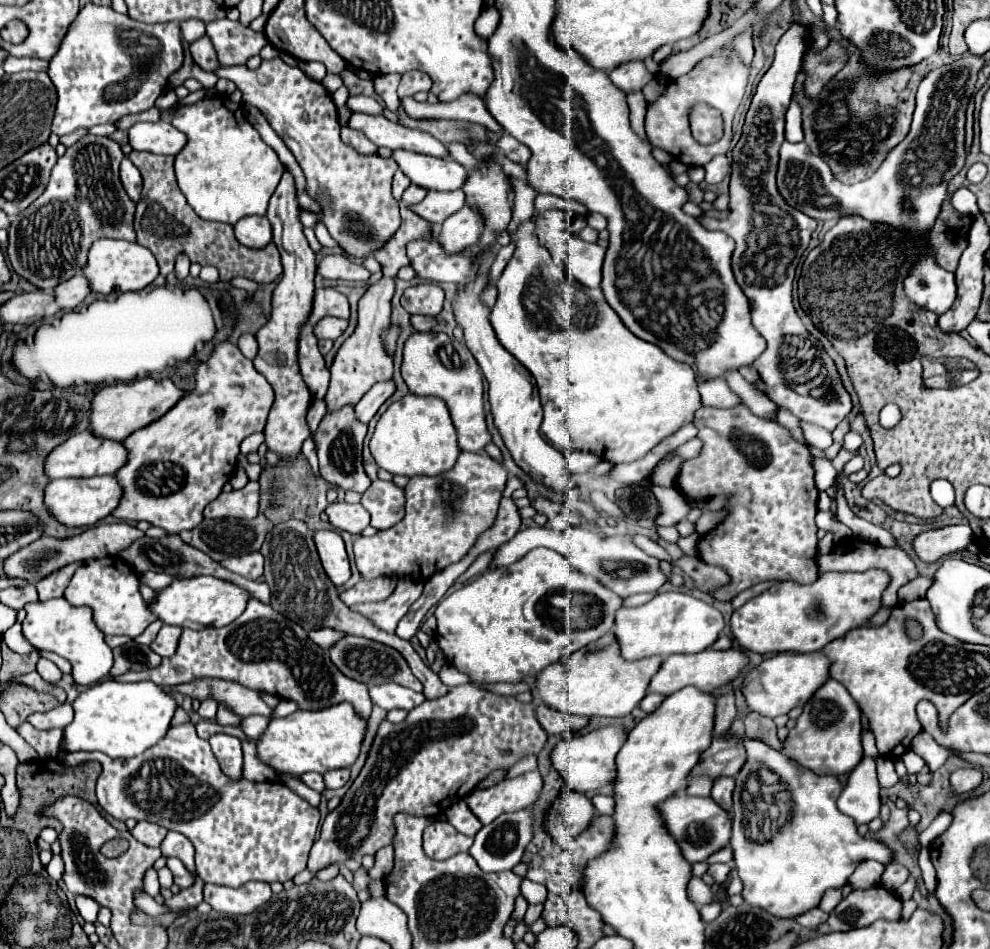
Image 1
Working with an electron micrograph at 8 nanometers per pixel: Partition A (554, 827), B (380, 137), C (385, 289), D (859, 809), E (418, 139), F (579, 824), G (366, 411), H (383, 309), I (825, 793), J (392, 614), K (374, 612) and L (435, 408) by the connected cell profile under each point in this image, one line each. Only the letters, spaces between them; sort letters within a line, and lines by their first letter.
A F
B E
C H
D
G
I
J K
L

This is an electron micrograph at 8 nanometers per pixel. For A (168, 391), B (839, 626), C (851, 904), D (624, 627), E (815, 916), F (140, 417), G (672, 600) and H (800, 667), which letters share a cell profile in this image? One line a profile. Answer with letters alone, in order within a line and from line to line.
A F
B
C
D G
E
H

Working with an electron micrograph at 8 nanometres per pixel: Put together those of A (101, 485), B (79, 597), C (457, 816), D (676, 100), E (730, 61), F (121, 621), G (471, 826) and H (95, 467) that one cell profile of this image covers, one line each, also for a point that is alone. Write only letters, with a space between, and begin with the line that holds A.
A
B F
C G
D E
H

